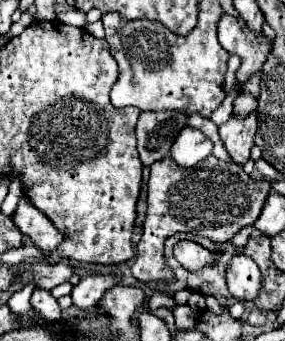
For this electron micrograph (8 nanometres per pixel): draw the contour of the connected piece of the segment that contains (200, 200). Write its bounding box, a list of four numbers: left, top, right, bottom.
[131,155,269,283]

